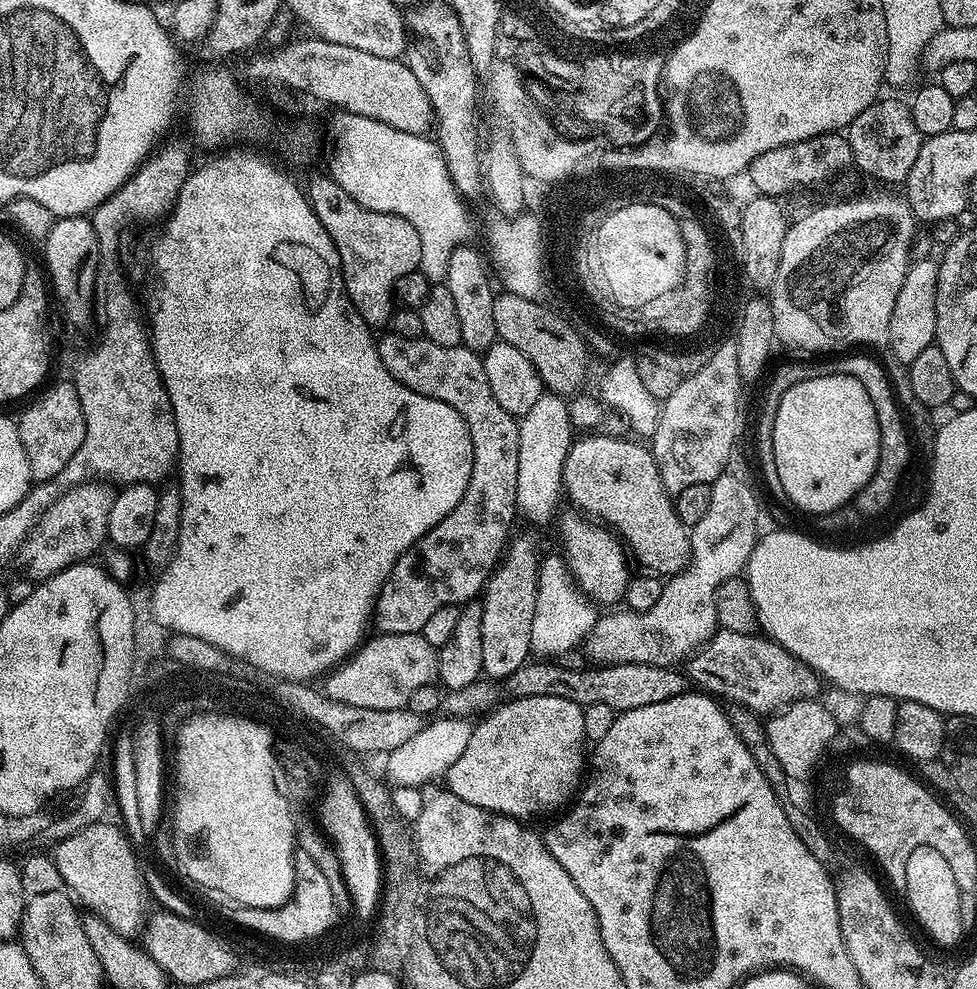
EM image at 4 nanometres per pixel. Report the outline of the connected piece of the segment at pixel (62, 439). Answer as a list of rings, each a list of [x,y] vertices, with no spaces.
[[[70,382],[56,384],[45,396],[37,395],[32,405],[18,416],[22,446],[30,462],[33,481],[52,482],[57,474],[74,458],[82,438],[86,438],[86,422],[78,402],[76,387]]]

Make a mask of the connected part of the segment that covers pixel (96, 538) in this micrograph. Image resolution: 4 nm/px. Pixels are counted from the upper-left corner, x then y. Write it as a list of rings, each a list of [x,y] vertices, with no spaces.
[[[89,482],[67,489],[48,508],[26,544],[28,572],[32,580],[49,580],[70,565],[88,562],[95,557],[92,555],[108,540],[108,519],[113,495],[109,487]]]

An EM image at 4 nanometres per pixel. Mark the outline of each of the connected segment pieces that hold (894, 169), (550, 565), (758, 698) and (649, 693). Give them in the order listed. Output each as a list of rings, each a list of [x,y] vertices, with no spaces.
[[[877,99],[876,103],[866,106],[858,118],[848,125],[846,135],[852,151],[852,163],[861,168],[868,176],[881,180],[884,184],[903,185],[914,162],[917,161],[922,137],[918,126],[914,126],[912,109],[900,100]]]
[[[561,553],[545,555],[541,559],[538,597],[531,631],[531,653],[539,659],[554,660],[558,658],[556,656],[572,651],[581,643],[583,645],[596,625],[597,605],[570,573],[569,561]]]
[[[717,631],[686,666],[687,675],[697,689],[716,698],[725,696],[728,700],[737,700],[752,714],[770,714],[795,700],[810,700],[821,695],[821,677],[797,656],[791,656],[781,644],[763,634]]]
[[[530,662],[510,678],[513,697],[530,695],[557,695],[580,705],[605,704],[622,713],[638,710],[642,706],[654,706],[654,702],[666,702],[671,696],[689,691],[690,680],[683,671],[666,665],[606,664],[584,668],[575,672],[572,668],[558,668],[554,662]]]

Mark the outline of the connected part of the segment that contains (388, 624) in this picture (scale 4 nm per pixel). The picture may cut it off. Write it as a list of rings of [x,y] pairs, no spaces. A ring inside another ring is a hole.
[[[391,334],[377,339],[378,354],[382,358],[382,366],[402,382],[402,386],[410,386],[418,394],[426,394],[426,398],[438,398],[438,402],[446,402],[446,406],[454,406],[458,414],[468,424],[472,439],[472,481],[466,486],[466,494],[458,506],[434,530],[430,530],[416,546],[410,549],[394,566],[390,578],[382,586],[372,610],[374,628],[380,634],[423,633],[428,621],[442,606],[451,604],[463,606],[475,601],[484,591],[489,575],[496,570],[505,551],[506,545],[513,535],[512,515],[516,516],[516,495],[518,494],[518,430],[517,417],[502,410],[498,398],[494,398],[494,390],[490,390],[490,382],[486,378],[484,361],[481,353],[472,352],[463,346],[438,346],[429,340],[411,340]]]

